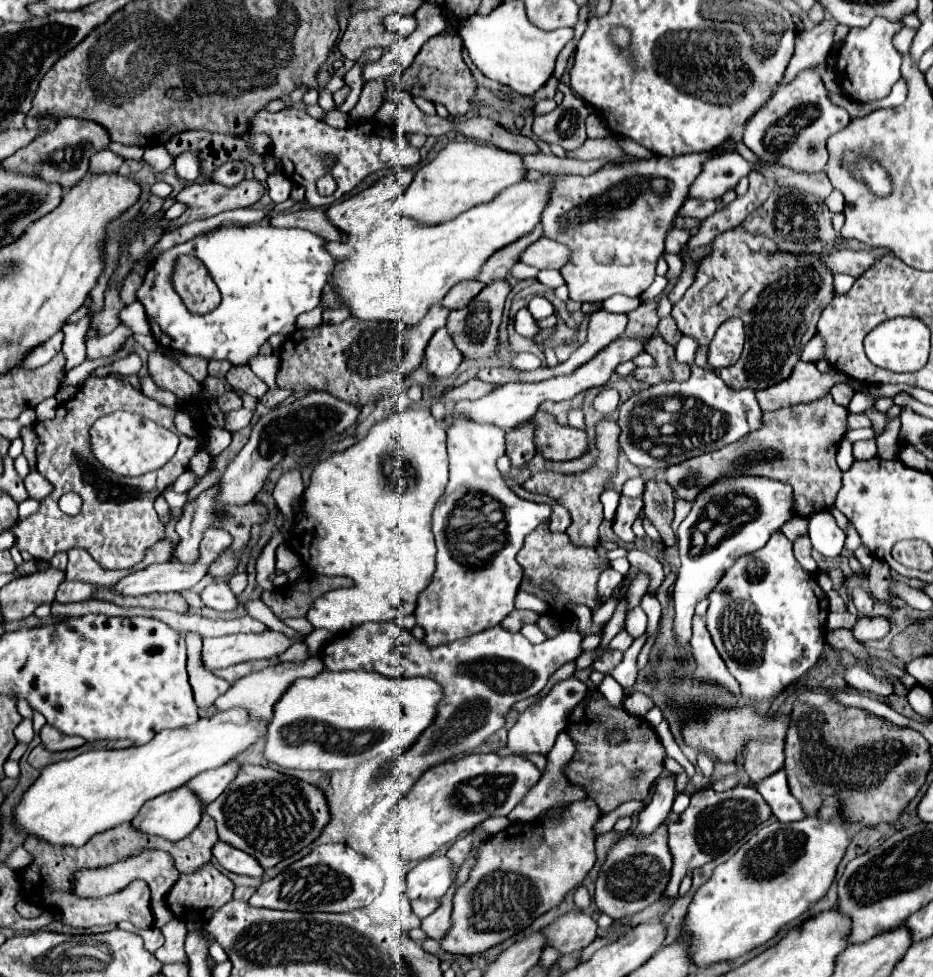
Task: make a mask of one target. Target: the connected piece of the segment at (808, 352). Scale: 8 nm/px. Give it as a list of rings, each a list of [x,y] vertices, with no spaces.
[[[815,335],[806,346],[804,346],[804,352],[802,352],[802,360],[804,362],[820,362],[820,360],[826,360],[826,344],[822,337]]]

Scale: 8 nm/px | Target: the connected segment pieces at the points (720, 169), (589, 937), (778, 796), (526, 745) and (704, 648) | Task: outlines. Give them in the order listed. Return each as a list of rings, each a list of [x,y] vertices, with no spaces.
[[[738,152],[716,154],[702,164],[700,176],[694,180],[688,196],[698,200],[716,200],[728,188],[734,188],[742,176],[748,176],[754,166]]]
[[[568,912],[544,928],[548,946],[558,948],[562,954],[582,950],[596,938],[596,922],[584,912]]]
[[[784,768],[766,776],[766,780],[760,780],[756,784],[756,790],[768,802],[768,806],[772,808],[772,814],[780,822],[796,822],[804,818],[800,802],[790,794]]]
[[[572,674],[566,680],[560,680],[558,684],[552,686],[552,690],[540,698],[538,702],[530,704],[516,720],[516,724],[510,728],[508,732],[508,746],[506,746],[506,754],[512,752],[540,752],[540,754],[548,754],[556,742],[558,732],[562,732],[568,726],[568,716],[572,714],[572,710],[576,708],[578,702],[584,700],[586,696],[586,686]]]
[[[694,616],[692,620],[692,650],[694,650],[694,658],[696,658],[696,676],[698,678],[706,678],[706,680],[714,680],[720,686],[724,686],[726,690],[738,694],[738,682],[734,680],[734,676],[730,676],[724,660],[718,656],[718,650],[714,648],[714,642],[710,638],[710,632],[706,630],[704,618],[702,616]]]

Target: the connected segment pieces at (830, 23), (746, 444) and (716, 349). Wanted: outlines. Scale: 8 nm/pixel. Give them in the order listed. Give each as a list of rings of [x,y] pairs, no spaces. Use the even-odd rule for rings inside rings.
[[[824,18],[820,24],[798,32],[796,36],[796,50],[794,56],[786,68],[786,76],[782,84],[794,80],[794,76],[804,70],[804,68],[816,68],[820,62],[826,60],[826,56],[832,50],[834,44],[834,32],[836,32],[838,22]]]
[[[830,394],[810,404],[794,404],[774,412],[764,412],[764,426],[748,434],[744,440],[674,464],[666,470],[666,482],[674,494],[684,500],[694,500],[706,486],[722,476],[770,476],[794,488],[796,512],[810,516],[834,504],[834,496],[842,486],[842,472],[836,464],[836,448],[846,434],[846,410],[838,406]]]
[[[730,318],[726,320],[714,340],[710,342],[710,352],[708,352],[708,364],[712,368],[724,368],[732,366],[738,362],[742,354],[742,344],[744,344],[744,328],[740,318]]]

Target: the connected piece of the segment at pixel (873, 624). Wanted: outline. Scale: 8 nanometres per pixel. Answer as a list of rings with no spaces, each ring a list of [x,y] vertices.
[[[860,616],[856,626],[854,626],[854,638],[858,642],[868,642],[868,640],[880,640],[890,632],[890,622],[888,618],[870,618],[870,616]]]

